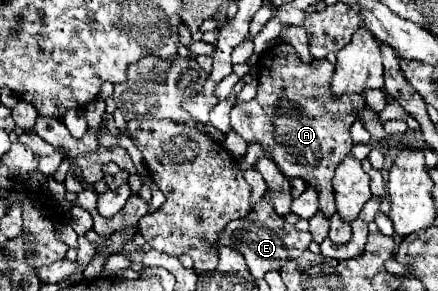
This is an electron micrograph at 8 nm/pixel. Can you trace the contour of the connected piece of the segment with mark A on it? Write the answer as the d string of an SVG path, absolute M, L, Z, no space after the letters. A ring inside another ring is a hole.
M275 44L265 50L259 60L259 92L251 102L233 106L231 126L241 134L247 144L261 144L265 156L271 158L287 178L303 178L309 186L317 188L319 212L331 218L335 208L335 196L331 176L335 164L351 150L351 126L365 108L365 98L343 96L331 100L327 88L333 76L333 64L327 59L313 60L305 64L289 44Z

